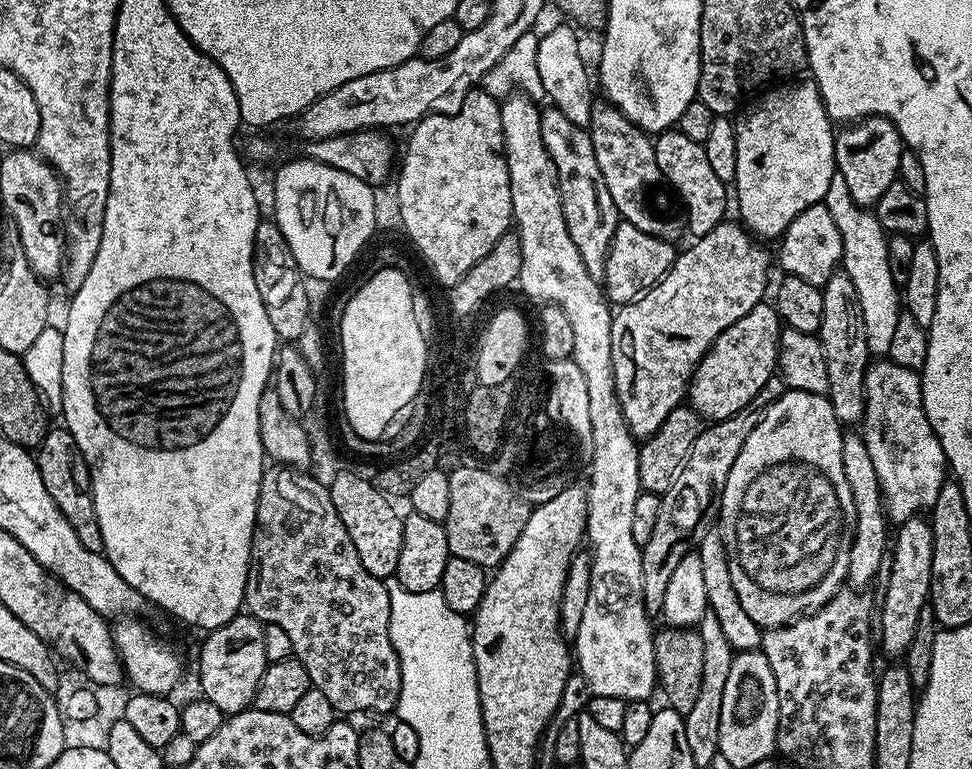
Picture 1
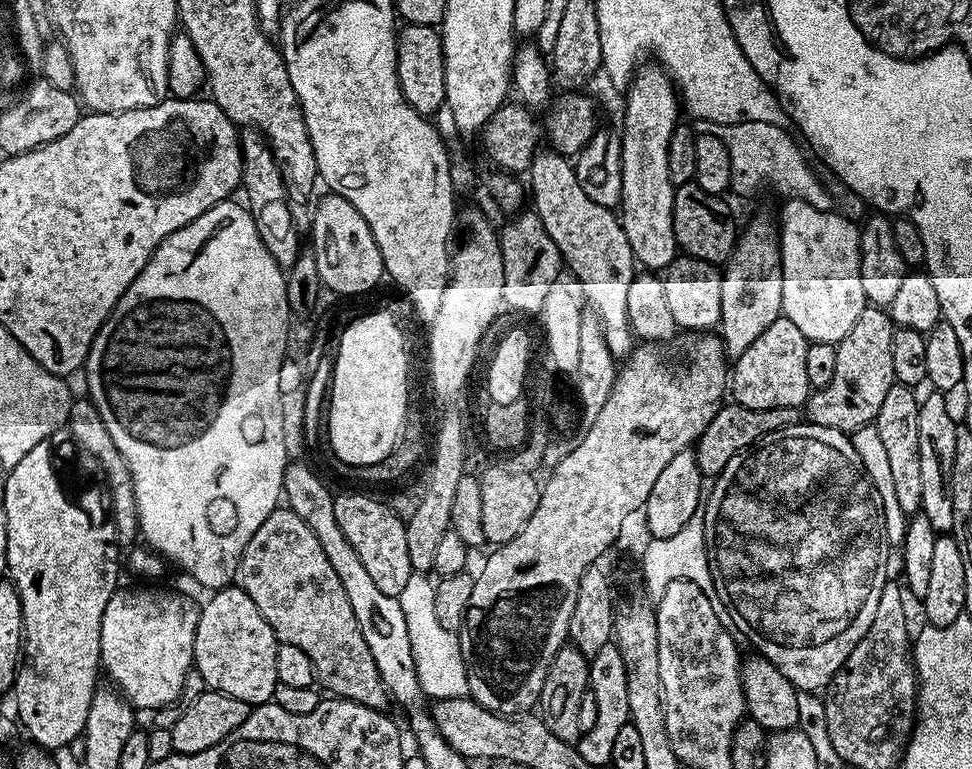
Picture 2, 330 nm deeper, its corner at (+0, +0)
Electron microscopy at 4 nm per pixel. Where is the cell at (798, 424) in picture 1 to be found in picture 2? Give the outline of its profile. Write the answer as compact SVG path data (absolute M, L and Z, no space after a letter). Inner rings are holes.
M801 422L799 424L791 424L785 428L774 430L770 434L766 434L762 439L755 440L746 450L742 450L738 454L734 454L734 458L730 458L730 462L726 462L726 466L721 470L720 475L711 481L712 493L707 493L706 503L703 505L702 511L704 514L704 545L706 546L706 554L708 555L708 565L710 566L710 578L714 578L714 590L716 591L716 600L719 607L726 613L728 611L727 619L732 619L731 627L735 629L741 637L745 636L750 643L753 644L755 651L764 659L770 661L774 666L778 666L778 670L782 670L782 674L786 674L788 681L796 687L801 693L812 692L815 688L820 690L827 689L828 685L832 683L834 674L846 662L846 658L850 658L850 650L854 650L854 646L858 646L858 642L862 638L862 634L866 634L866 630L870 630L870 622L874 622L874 614L878 611L878 598L882 598L882 586L889 583L890 576L888 576L888 556L884 553L886 549L886 537L884 535L884 517L880 507L880 499L876 497L874 486L870 482L870 478L864 473L862 466L862 458L858 458L858 454L854 454L854 446L851 439L845 433L827 428L826 426L818 426L817 424L810 424Z

